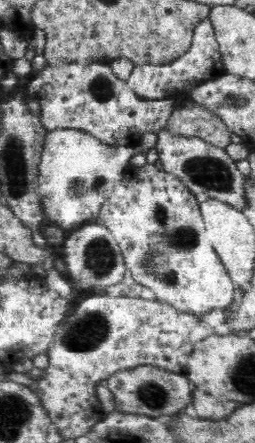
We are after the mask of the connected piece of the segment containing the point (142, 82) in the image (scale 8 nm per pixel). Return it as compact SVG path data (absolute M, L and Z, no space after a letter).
M209 18L202 20L202 23L194 28L196 34L192 40L190 51L185 52L184 56L168 65L141 65L135 66L134 71L128 78L126 84L131 91L144 100L166 100L175 98L186 84L194 82L214 80L227 74L222 63L222 54L218 46L218 41L214 34Z

